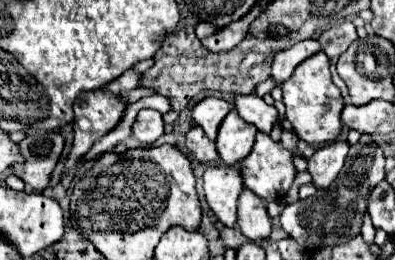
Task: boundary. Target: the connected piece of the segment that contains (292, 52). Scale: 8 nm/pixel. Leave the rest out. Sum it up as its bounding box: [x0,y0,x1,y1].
[271,38,321,84]

